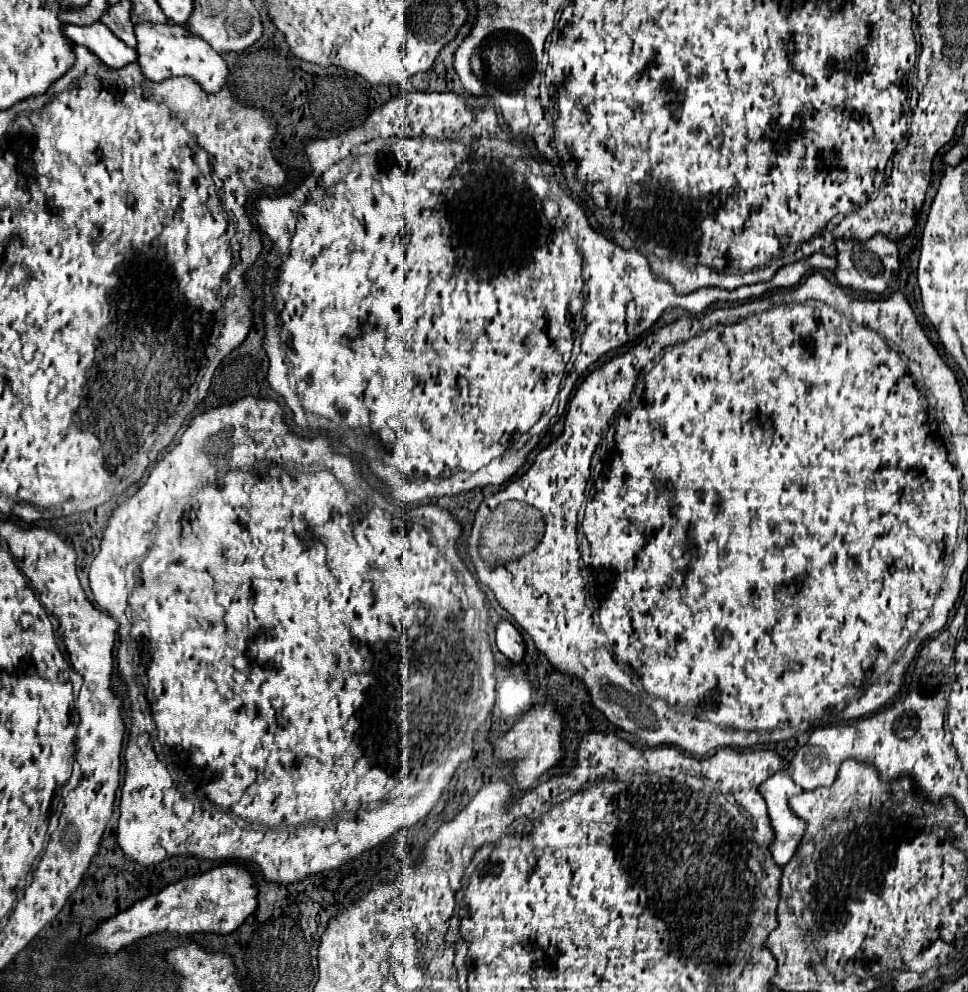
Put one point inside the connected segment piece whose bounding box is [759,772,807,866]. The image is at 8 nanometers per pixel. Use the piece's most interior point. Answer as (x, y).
(777, 790)

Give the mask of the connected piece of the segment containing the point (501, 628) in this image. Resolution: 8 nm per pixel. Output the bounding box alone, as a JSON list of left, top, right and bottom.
[497,622,525,664]

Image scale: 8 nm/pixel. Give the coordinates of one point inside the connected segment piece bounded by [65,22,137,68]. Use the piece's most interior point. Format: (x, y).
(99, 38)

